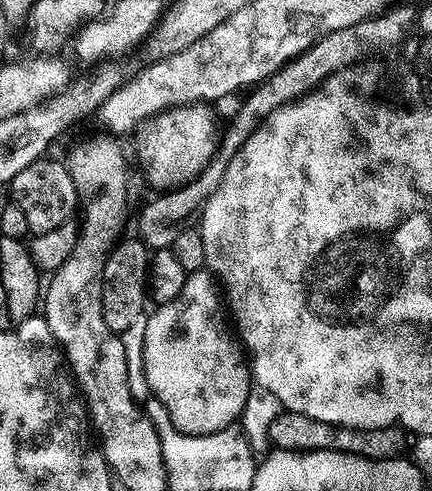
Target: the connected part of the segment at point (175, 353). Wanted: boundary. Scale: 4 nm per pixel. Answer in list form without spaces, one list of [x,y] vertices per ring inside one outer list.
[[[202,269],[200,271],[191,271],[186,274],[185,284],[182,287],[182,291],[175,296],[173,300],[160,304],[160,306],[156,308],[158,311],[155,312],[153,316],[150,314],[143,323],[145,336],[143,337],[142,367],[146,373],[146,383],[149,386],[152,398],[158,399],[163,403],[166,407],[166,413],[169,414],[171,422],[174,423],[175,429],[177,431],[181,431],[183,434],[211,434],[215,433],[217,430],[222,430],[225,427],[230,426],[230,424],[232,424],[234,420],[240,416],[243,405],[245,404],[245,399],[249,395],[249,389],[251,386],[251,371],[247,366],[247,359],[243,354],[242,344],[234,338],[231,331],[231,336],[229,336],[228,329],[221,324],[221,307],[223,311],[223,299],[219,294],[218,280],[214,278],[208,270]]]

